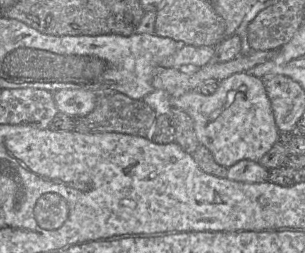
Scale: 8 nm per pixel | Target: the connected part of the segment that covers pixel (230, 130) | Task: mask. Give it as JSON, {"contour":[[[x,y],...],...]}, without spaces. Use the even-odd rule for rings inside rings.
{"contour":[[[250,72],[235,73],[219,81],[217,90],[211,95],[192,90],[176,97],[164,97],[165,104],[185,111],[193,119],[200,144],[207,147],[215,161],[226,168],[241,160],[259,161],[278,141],[280,131],[276,125],[264,79]]]}

